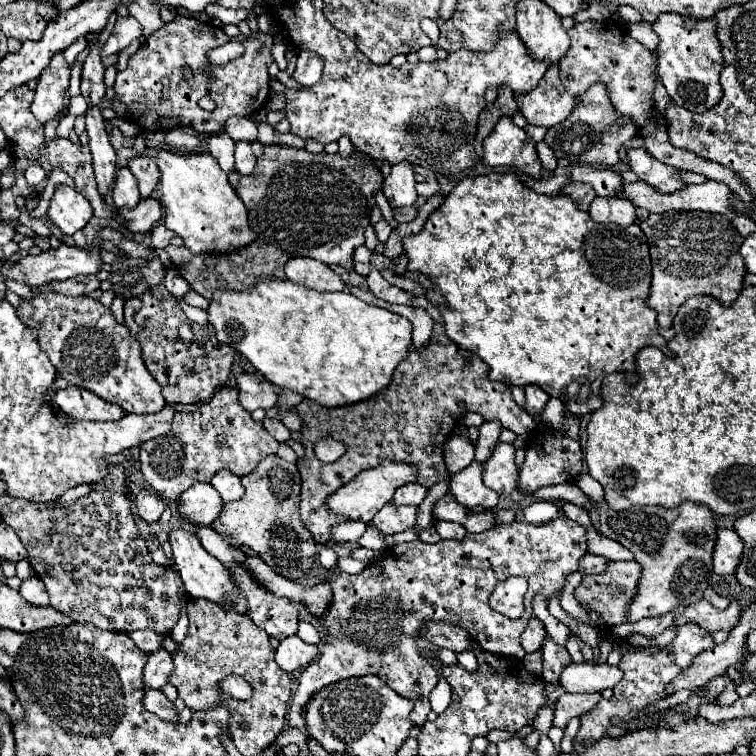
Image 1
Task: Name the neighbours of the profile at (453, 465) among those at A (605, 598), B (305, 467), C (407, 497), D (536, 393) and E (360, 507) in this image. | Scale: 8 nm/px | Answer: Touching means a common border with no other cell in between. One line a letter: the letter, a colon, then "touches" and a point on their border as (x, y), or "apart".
A: apart
B: touches (444, 457)
C: apart
D: apart
E: apart

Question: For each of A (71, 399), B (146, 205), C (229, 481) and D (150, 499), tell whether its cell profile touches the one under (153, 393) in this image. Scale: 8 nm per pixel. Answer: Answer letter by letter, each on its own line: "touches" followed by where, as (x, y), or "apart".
A: touches (100, 397)
B: apart
C: apart
D: apart

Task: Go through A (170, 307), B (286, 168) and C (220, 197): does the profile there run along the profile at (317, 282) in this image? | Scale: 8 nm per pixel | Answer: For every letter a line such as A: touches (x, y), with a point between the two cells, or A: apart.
A: apart
B: touches (303, 256)
C: apart

